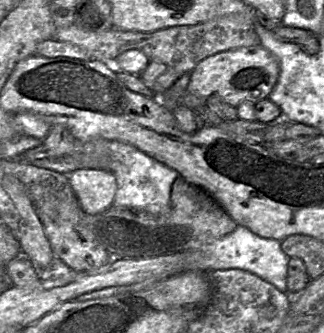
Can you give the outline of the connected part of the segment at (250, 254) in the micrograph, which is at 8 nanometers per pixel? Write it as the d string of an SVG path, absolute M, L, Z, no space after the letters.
M238 224L231 233L196 250L202 252L201 259L198 262L199 271L209 272L219 269L248 271L269 282L279 291L289 294L287 290L287 269L290 257L283 252L278 240L261 237L247 227Z

